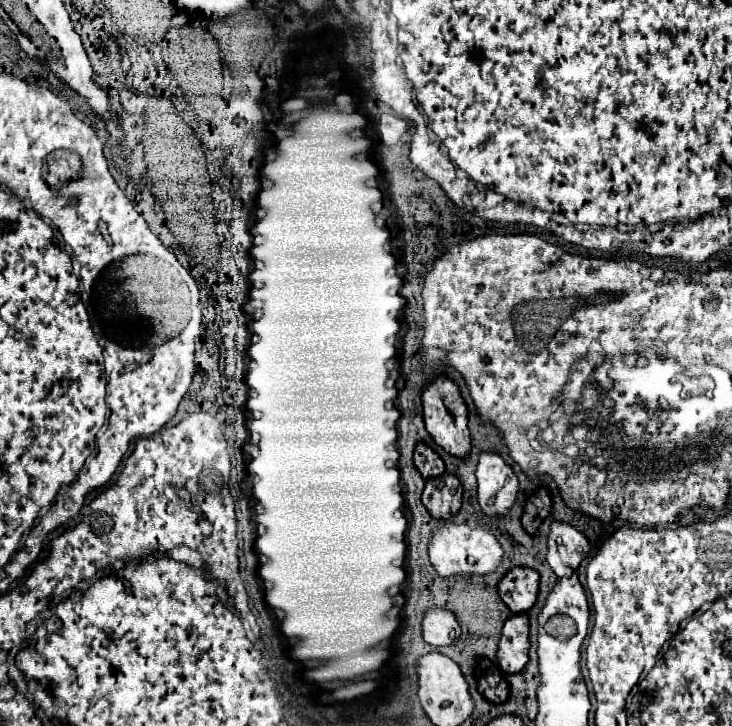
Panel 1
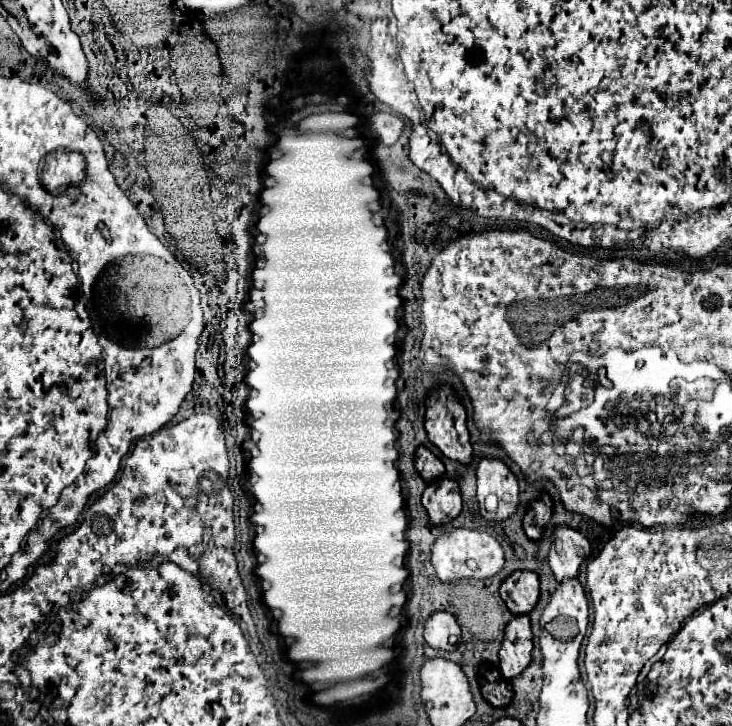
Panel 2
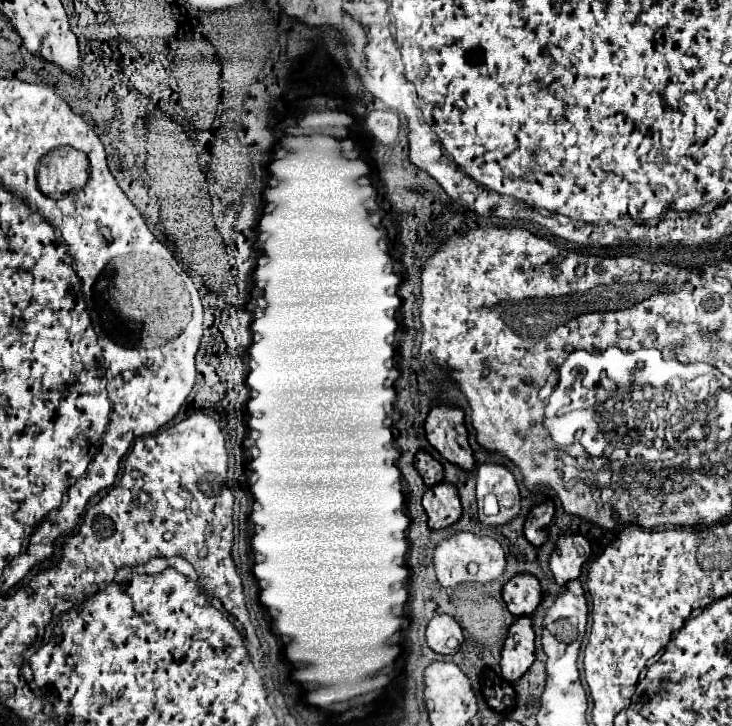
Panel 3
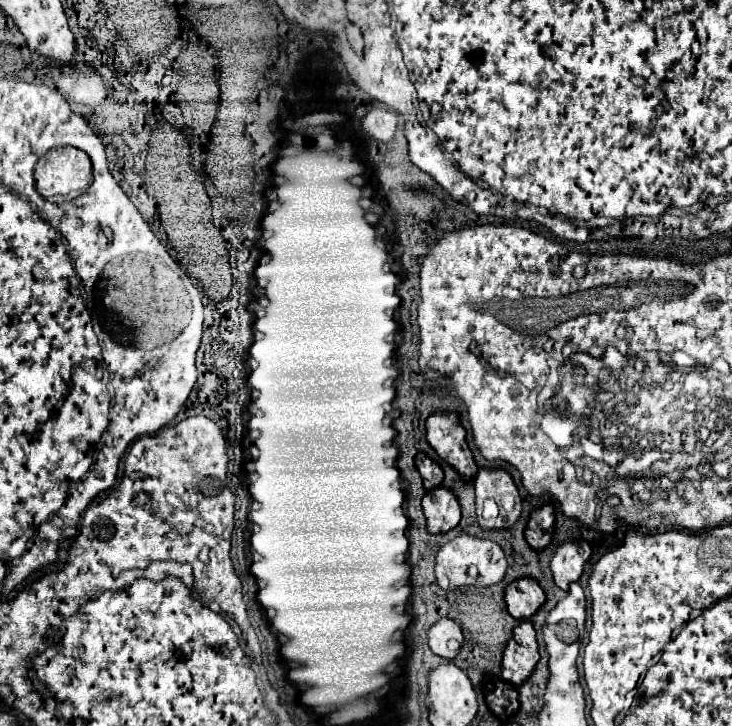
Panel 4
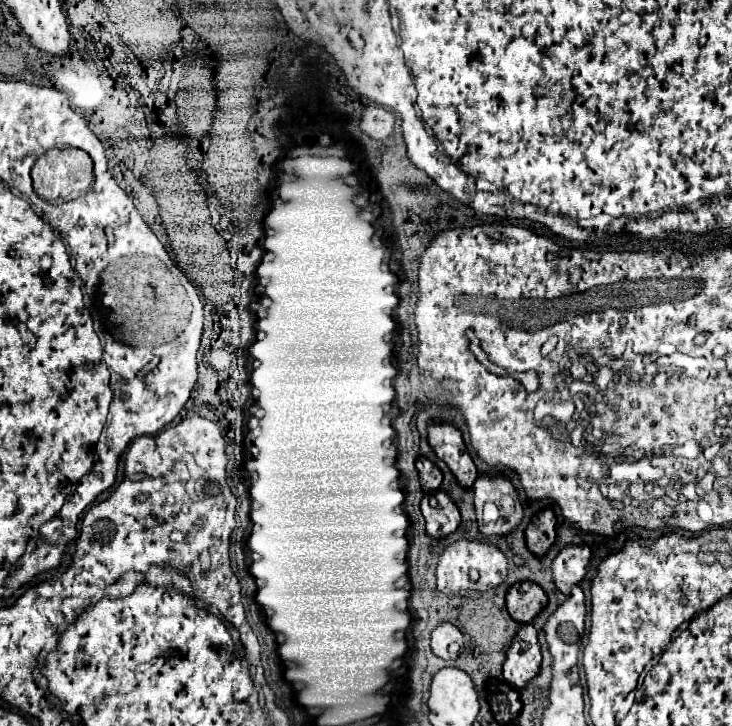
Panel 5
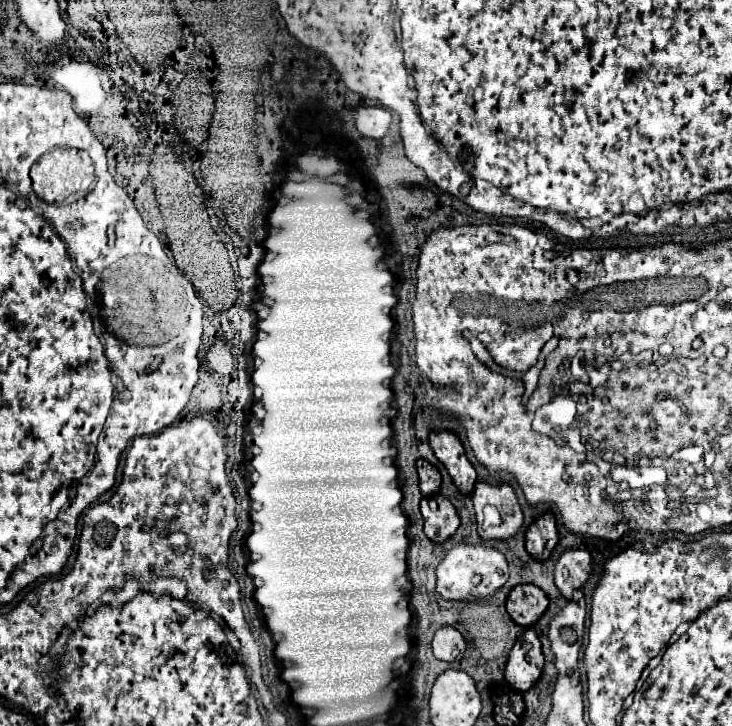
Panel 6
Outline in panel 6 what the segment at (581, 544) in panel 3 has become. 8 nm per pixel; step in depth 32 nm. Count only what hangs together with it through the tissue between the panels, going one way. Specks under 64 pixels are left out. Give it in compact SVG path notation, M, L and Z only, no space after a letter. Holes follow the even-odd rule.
M568 548L560 554L554 566L554 580L566 600L570 600L574 588L580 588L588 580L588 574L592 570L590 564L592 558L586 548ZM564 572L568 572L568 576L564 576Z

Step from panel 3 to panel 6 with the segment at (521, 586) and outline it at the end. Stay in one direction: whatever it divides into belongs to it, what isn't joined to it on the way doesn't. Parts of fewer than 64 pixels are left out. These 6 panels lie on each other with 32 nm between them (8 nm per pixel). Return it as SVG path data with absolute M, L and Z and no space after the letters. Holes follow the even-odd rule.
M518 584L506 600L506 610L520 626L532 626L548 608L548 596L534 584Z

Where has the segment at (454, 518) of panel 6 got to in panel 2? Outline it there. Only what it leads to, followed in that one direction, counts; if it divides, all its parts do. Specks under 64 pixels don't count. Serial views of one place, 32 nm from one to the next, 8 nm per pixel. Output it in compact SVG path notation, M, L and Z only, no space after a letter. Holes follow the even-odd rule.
M448 476L432 480L422 494L422 506L426 508L432 524L446 524L456 518L462 510L458 480Z

